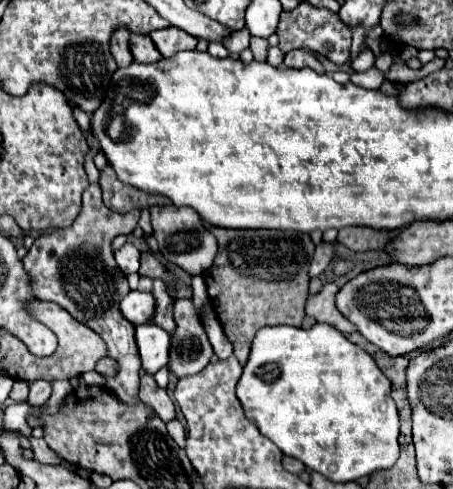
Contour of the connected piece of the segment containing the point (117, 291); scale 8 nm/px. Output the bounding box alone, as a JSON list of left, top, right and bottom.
[23,185,141,405]

